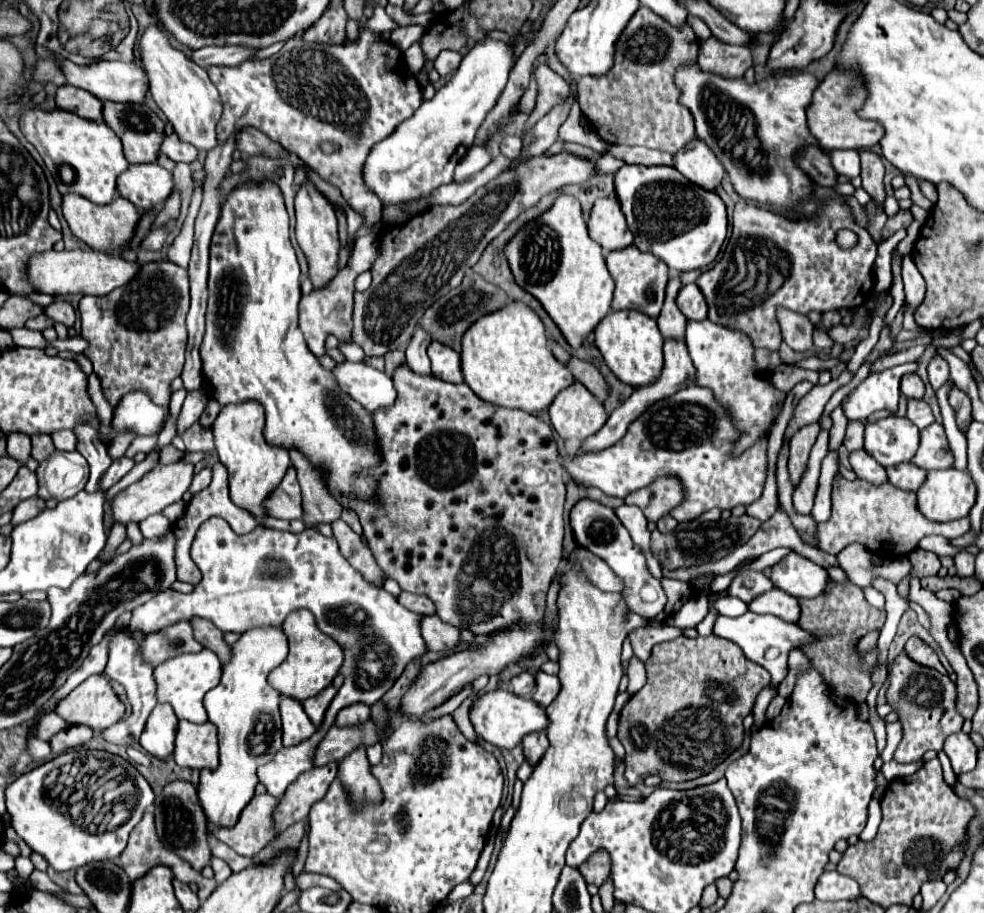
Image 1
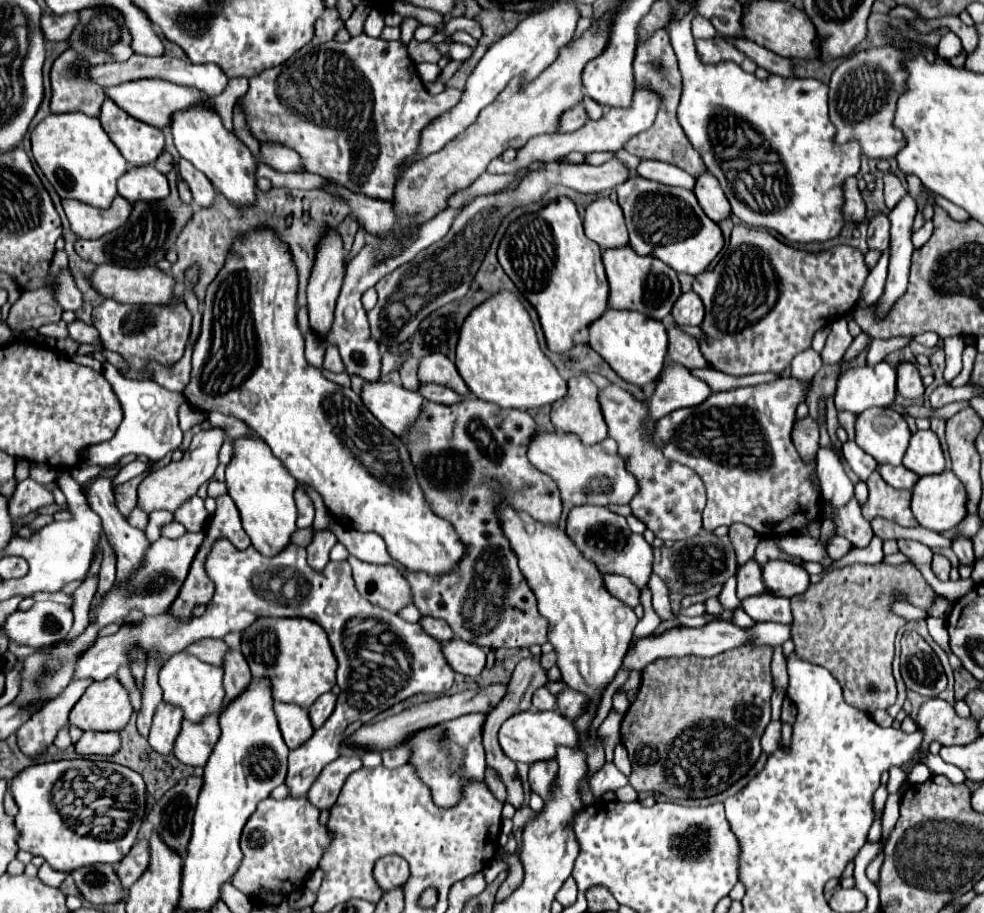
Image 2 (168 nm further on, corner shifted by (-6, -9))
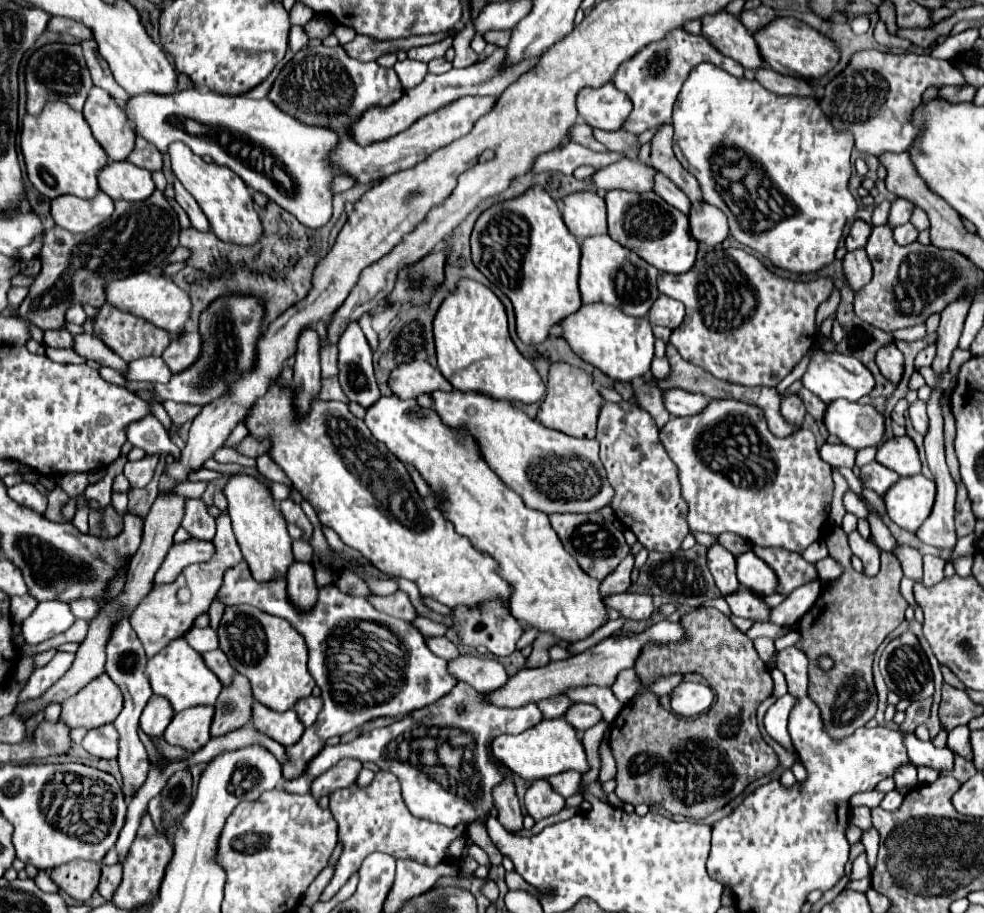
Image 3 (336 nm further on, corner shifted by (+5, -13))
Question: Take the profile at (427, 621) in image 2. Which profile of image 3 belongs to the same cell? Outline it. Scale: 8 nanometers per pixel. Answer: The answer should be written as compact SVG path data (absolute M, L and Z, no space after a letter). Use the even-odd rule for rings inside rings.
M427 638L427 646L431 648L433 654L437 654L443 660L455 660L459 656L459 650L453 642L449 642L447 638Z

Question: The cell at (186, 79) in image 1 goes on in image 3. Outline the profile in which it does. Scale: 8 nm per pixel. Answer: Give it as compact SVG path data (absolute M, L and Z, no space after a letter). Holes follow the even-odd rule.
M175 142L169 146L169 158L173 164L175 176L185 186L185 190L195 198L195 202L201 206L201 210L205 212L211 224L211 232L217 238L237 246L253 246L261 240L263 226L261 226L253 196L247 184L235 172L231 172L225 166L217 166L213 162L203 162L183 142Z

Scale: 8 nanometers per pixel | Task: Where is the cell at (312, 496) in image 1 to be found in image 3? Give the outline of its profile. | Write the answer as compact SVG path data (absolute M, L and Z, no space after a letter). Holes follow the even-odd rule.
M293 562L287 574L287 586L289 586L289 602L293 602L297 610L313 608L313 602L317 602L317 586L313 568L309 564Z

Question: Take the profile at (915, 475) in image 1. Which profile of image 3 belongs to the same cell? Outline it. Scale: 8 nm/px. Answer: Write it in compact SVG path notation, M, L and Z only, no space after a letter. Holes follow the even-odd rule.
M873 460L873 462L865 464L865 466L861 466L859 478L861 478L861 482L867 488L871 488L873 492L877 492L881 496L881 494L885 494L885 490L889 486L893 486L893 482L897 482L899 474L893 472L893 470L889 470L889 468L885 468L885 466L881 466L879 462Z

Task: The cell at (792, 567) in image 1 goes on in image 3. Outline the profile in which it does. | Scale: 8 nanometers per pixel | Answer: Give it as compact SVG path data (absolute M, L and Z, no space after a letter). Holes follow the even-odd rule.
M747 550L735 560L737 560L737 578L741 586L753 590L759 596L775 592L777 576L761 558L757 558L751 550Z

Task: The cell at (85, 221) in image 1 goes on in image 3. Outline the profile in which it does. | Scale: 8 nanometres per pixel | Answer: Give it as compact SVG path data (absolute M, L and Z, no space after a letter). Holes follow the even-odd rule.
M97 192L89 200L71 194L51 200L51 216L55 224L73 234L85 234L93 226L99 226L113 214L113 208L113 200L103 192Z

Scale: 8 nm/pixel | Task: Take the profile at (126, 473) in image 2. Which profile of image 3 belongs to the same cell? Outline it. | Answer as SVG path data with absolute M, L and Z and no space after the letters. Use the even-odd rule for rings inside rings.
M147 454L137 462L127 462L125 464L123 474L127 476L131 488L143 488L143 486L147 486L151 482L153 472L155 472L157 462L159 462L159 456L161 454Z

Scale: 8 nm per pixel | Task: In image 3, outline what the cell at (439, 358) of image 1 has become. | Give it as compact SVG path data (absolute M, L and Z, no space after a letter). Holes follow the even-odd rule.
M413 360L407 364L399 364L389 380L387 380L391 392L399 398L417 398L427 392L435 390L453 390L453 386L443 378L443 374L433 368L429 362Z

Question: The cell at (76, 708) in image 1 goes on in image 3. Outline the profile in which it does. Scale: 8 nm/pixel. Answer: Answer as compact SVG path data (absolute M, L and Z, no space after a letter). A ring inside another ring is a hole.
M101 674L63 702L61 718L71 728L97 728L113 722L121 710L121 690L117 690L117 684L107 674Z

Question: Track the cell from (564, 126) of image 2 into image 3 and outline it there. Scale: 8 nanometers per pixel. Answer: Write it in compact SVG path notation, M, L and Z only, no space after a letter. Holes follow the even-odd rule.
M575 124L571 128L571 140L589 148L589 150L593 150L593 152L607 152L607 148L593 138L593 130L587 124Z

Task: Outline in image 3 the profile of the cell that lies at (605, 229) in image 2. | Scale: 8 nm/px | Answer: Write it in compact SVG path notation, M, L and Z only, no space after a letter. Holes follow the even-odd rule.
M593 190L569 194L563 198L563 220L577 240L607 234L605 200Z

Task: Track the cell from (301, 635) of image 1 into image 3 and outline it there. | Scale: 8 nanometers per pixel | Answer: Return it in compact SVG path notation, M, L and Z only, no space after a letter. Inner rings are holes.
M225 606L217 636L231 666L249 678L253 698L263 706L275 712L285 712L293 708L299 698L309 696L315 688L315 680L307 670L305 638L289 626L287 620L265 614L255 606Z

